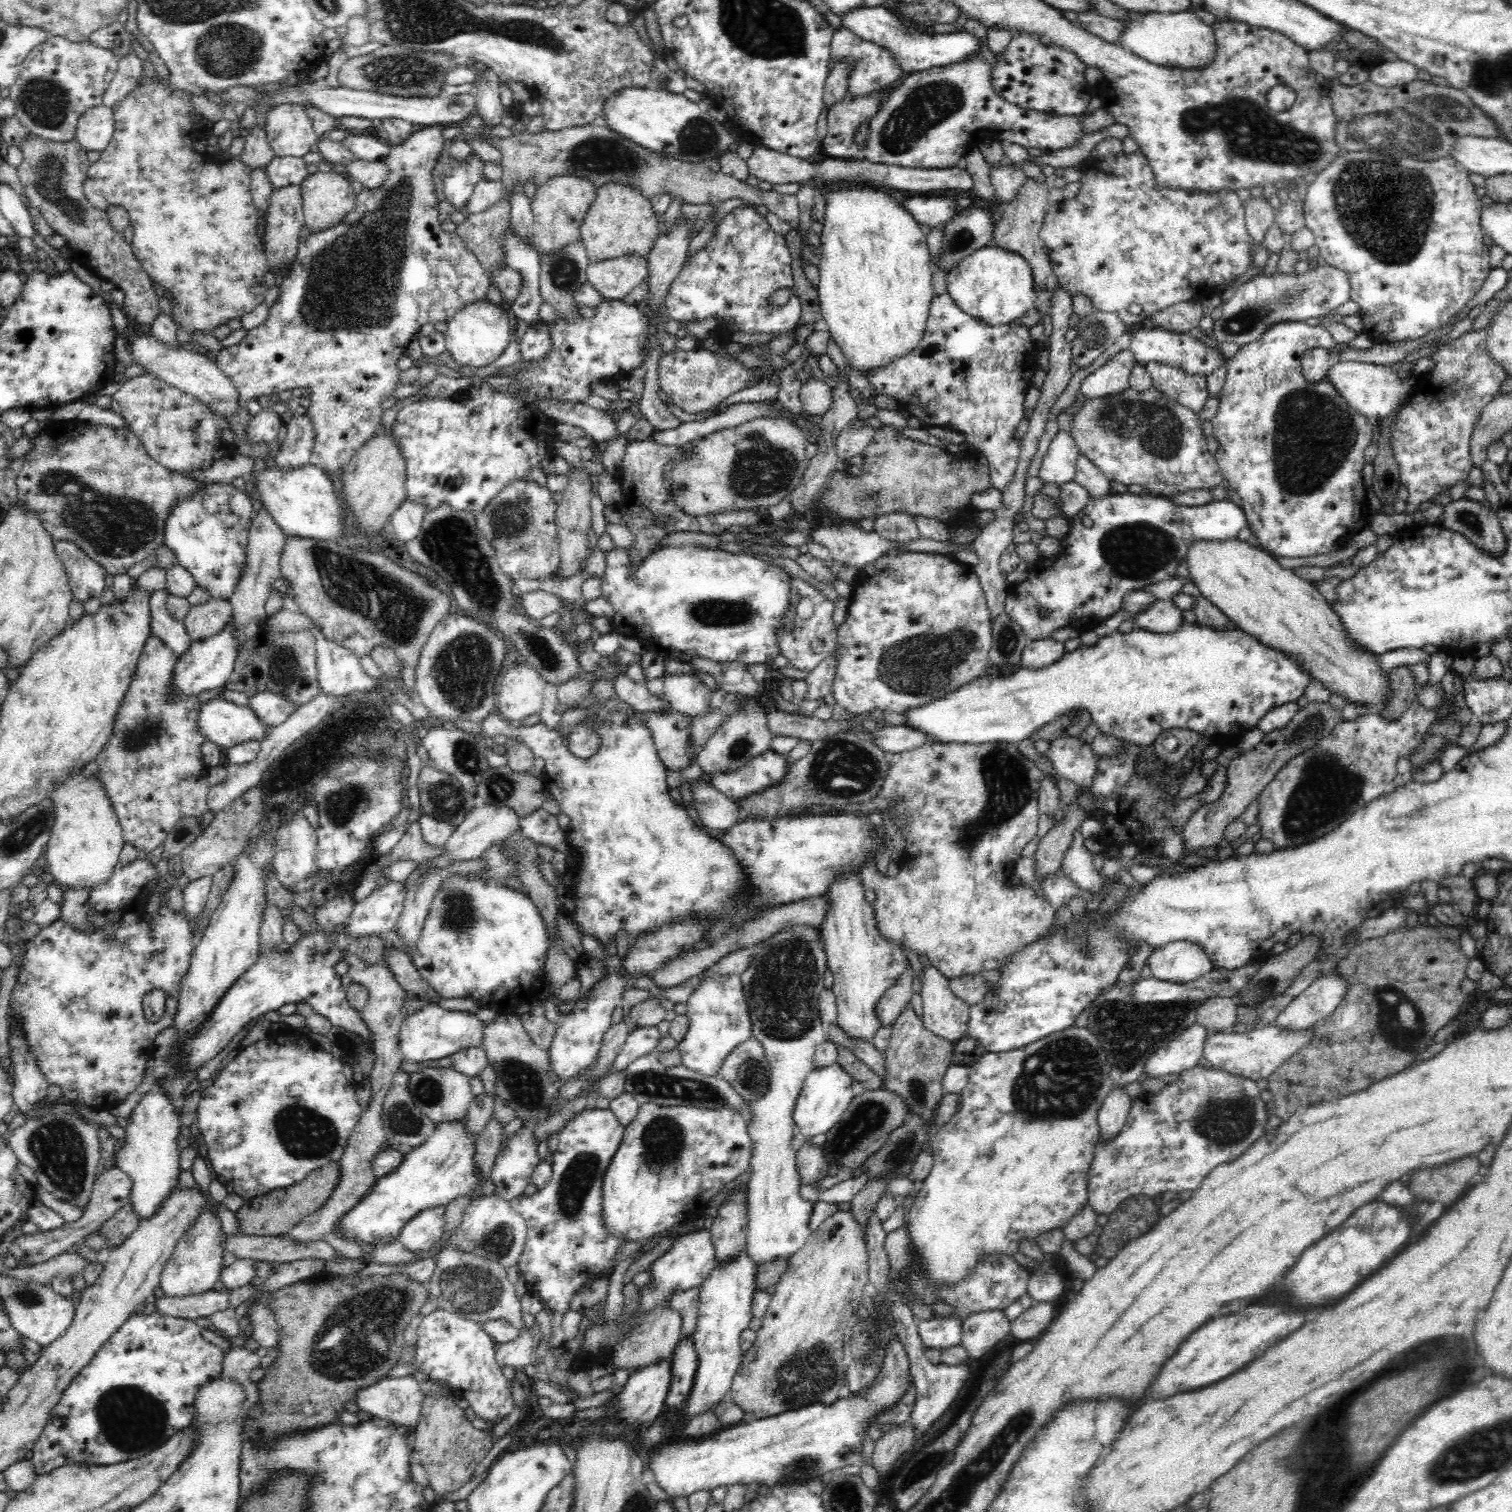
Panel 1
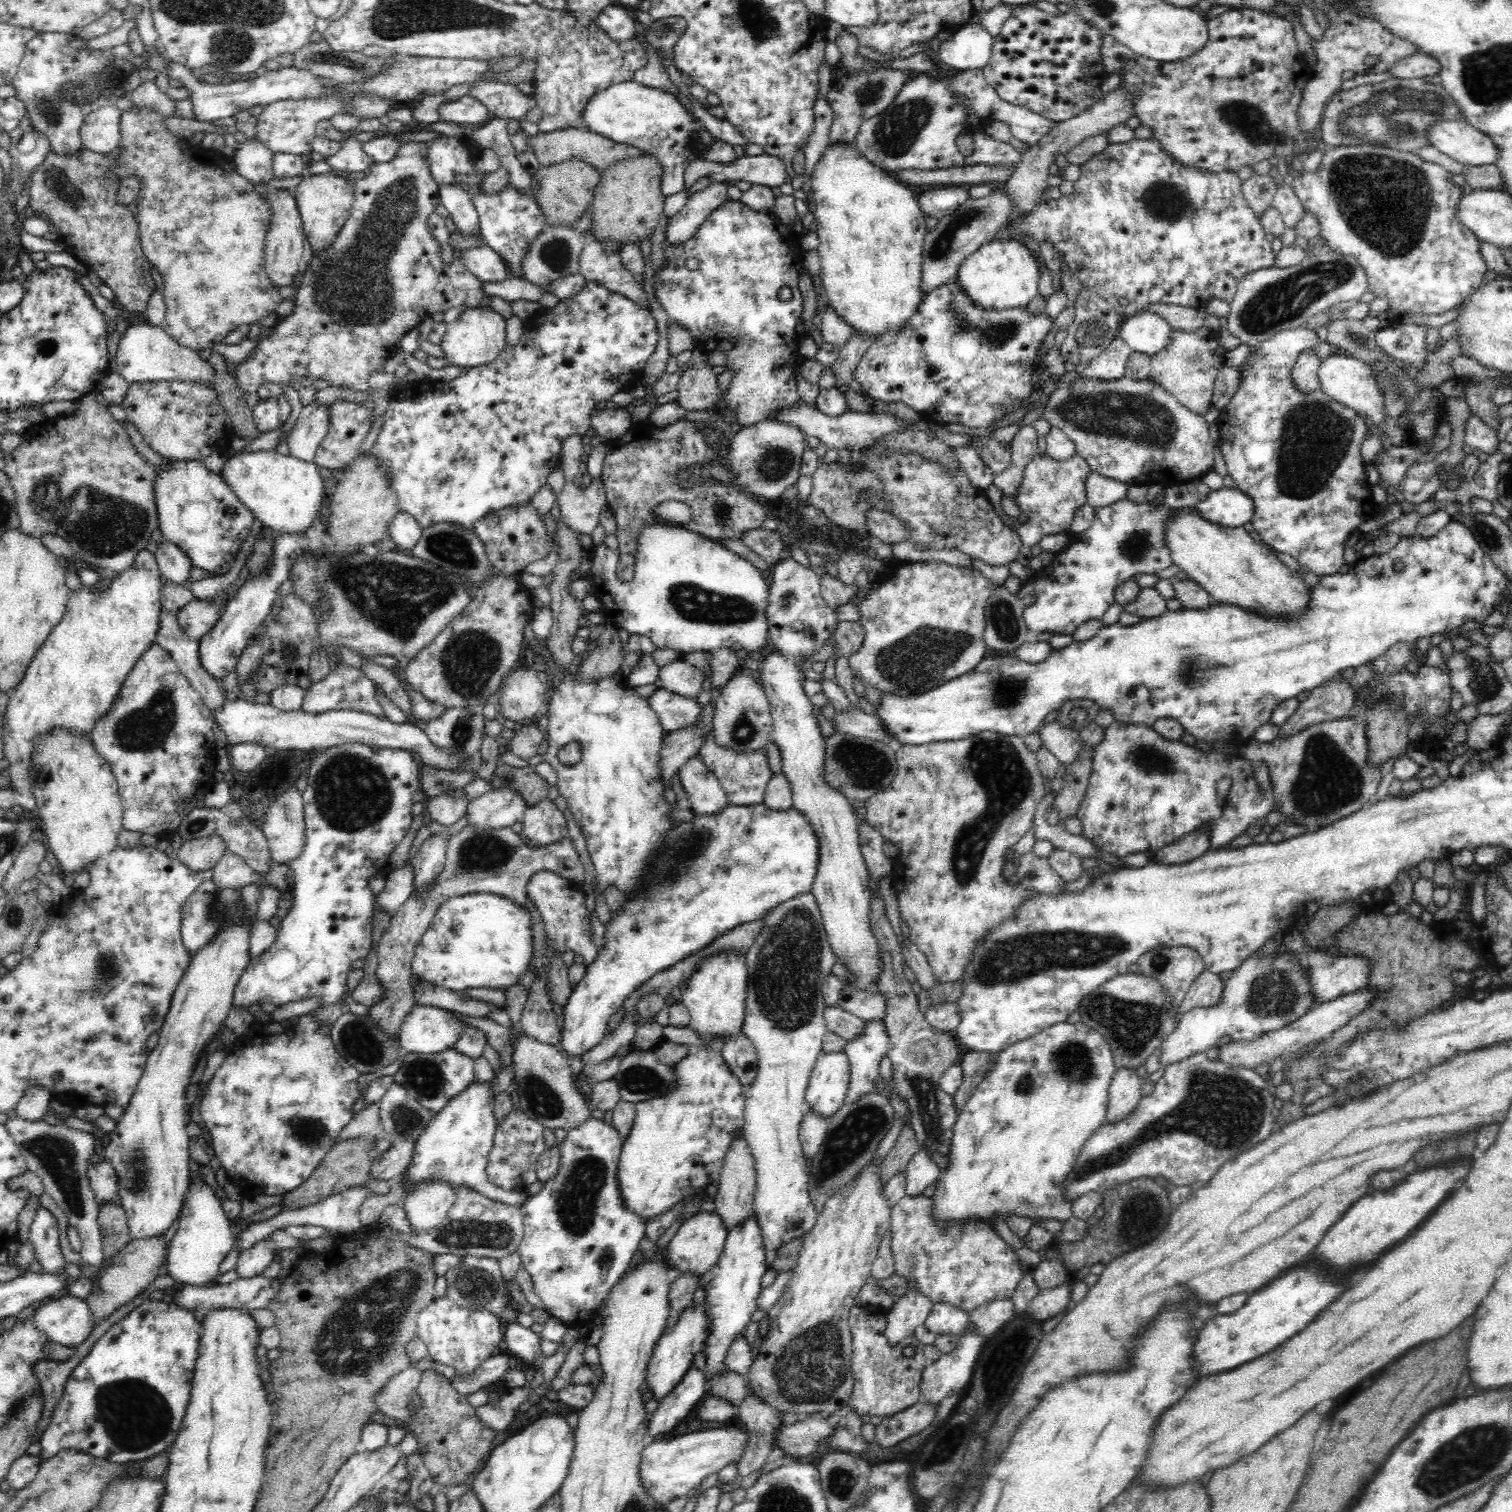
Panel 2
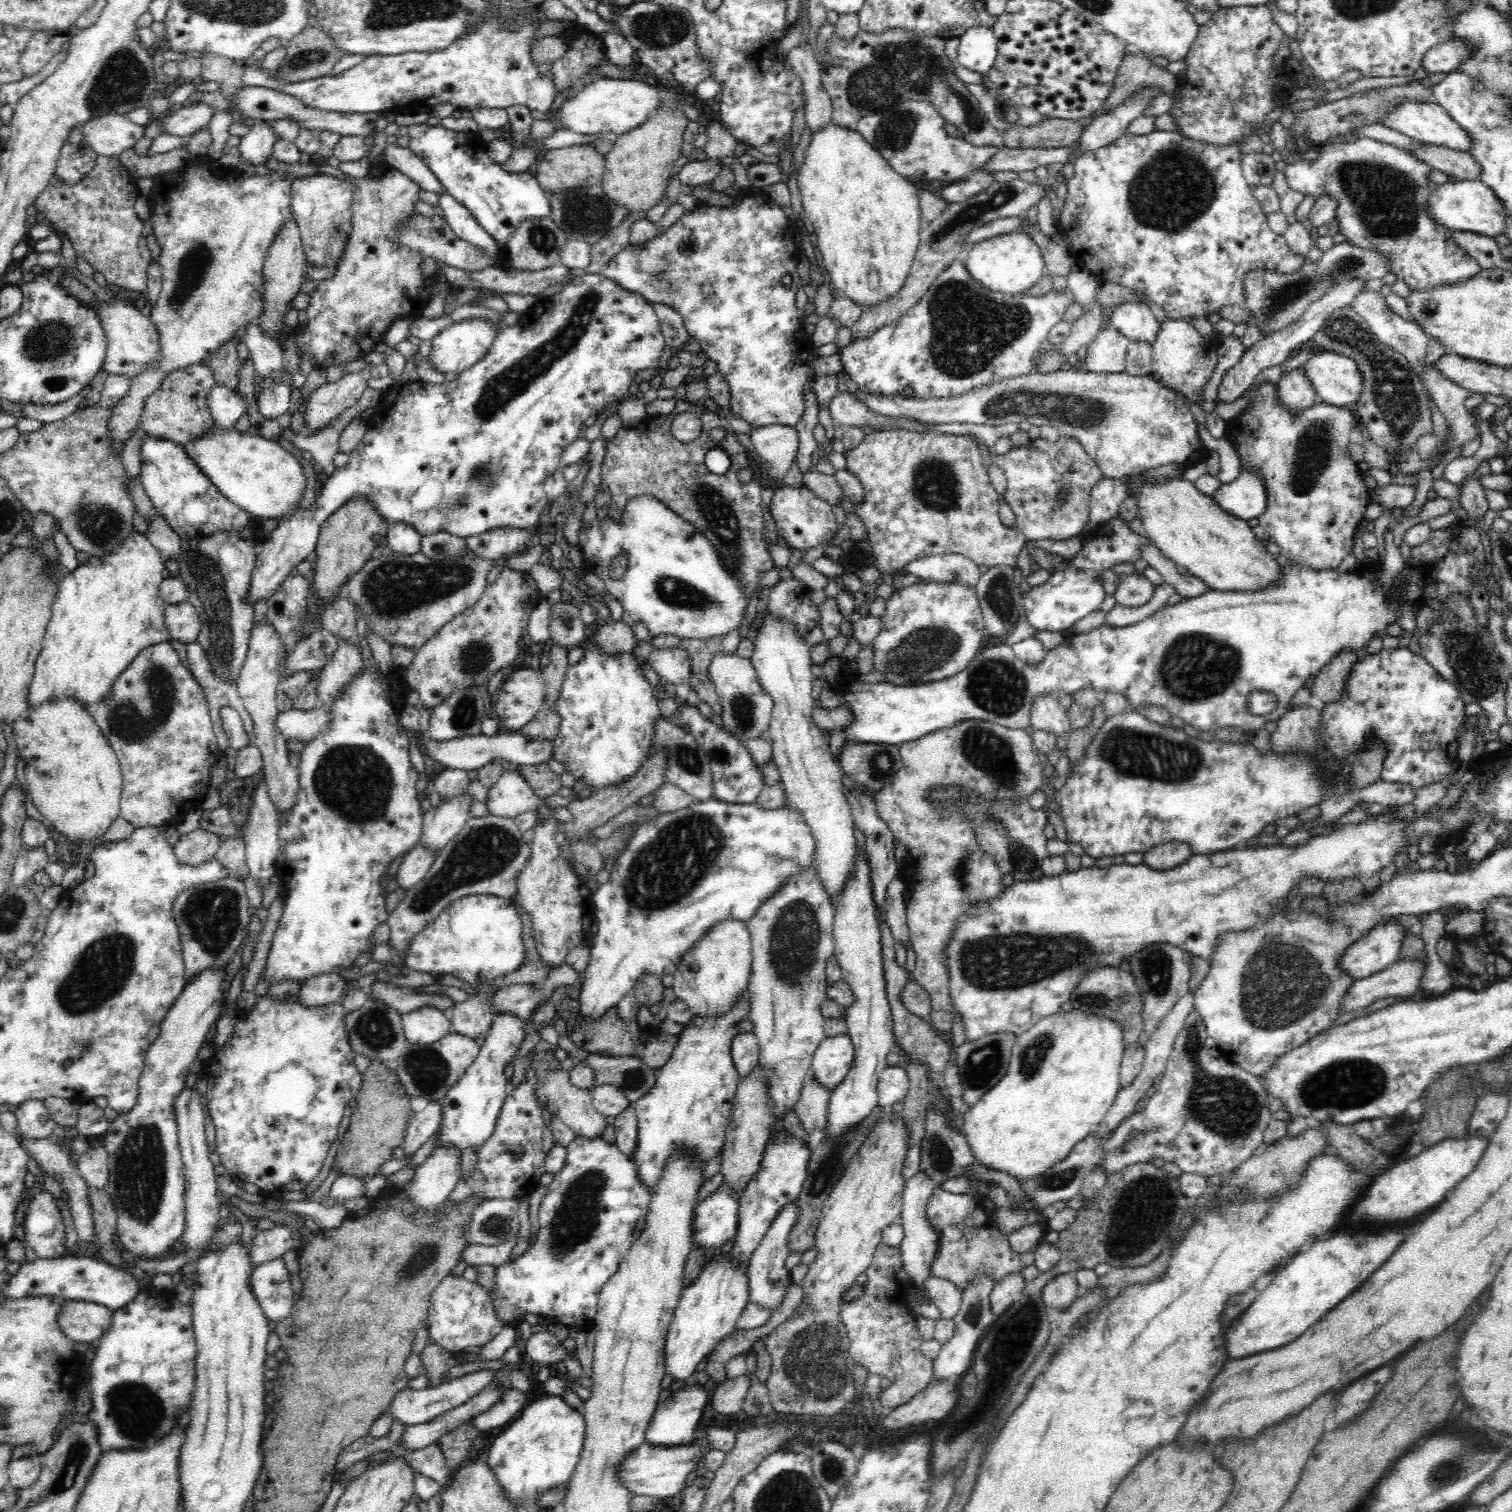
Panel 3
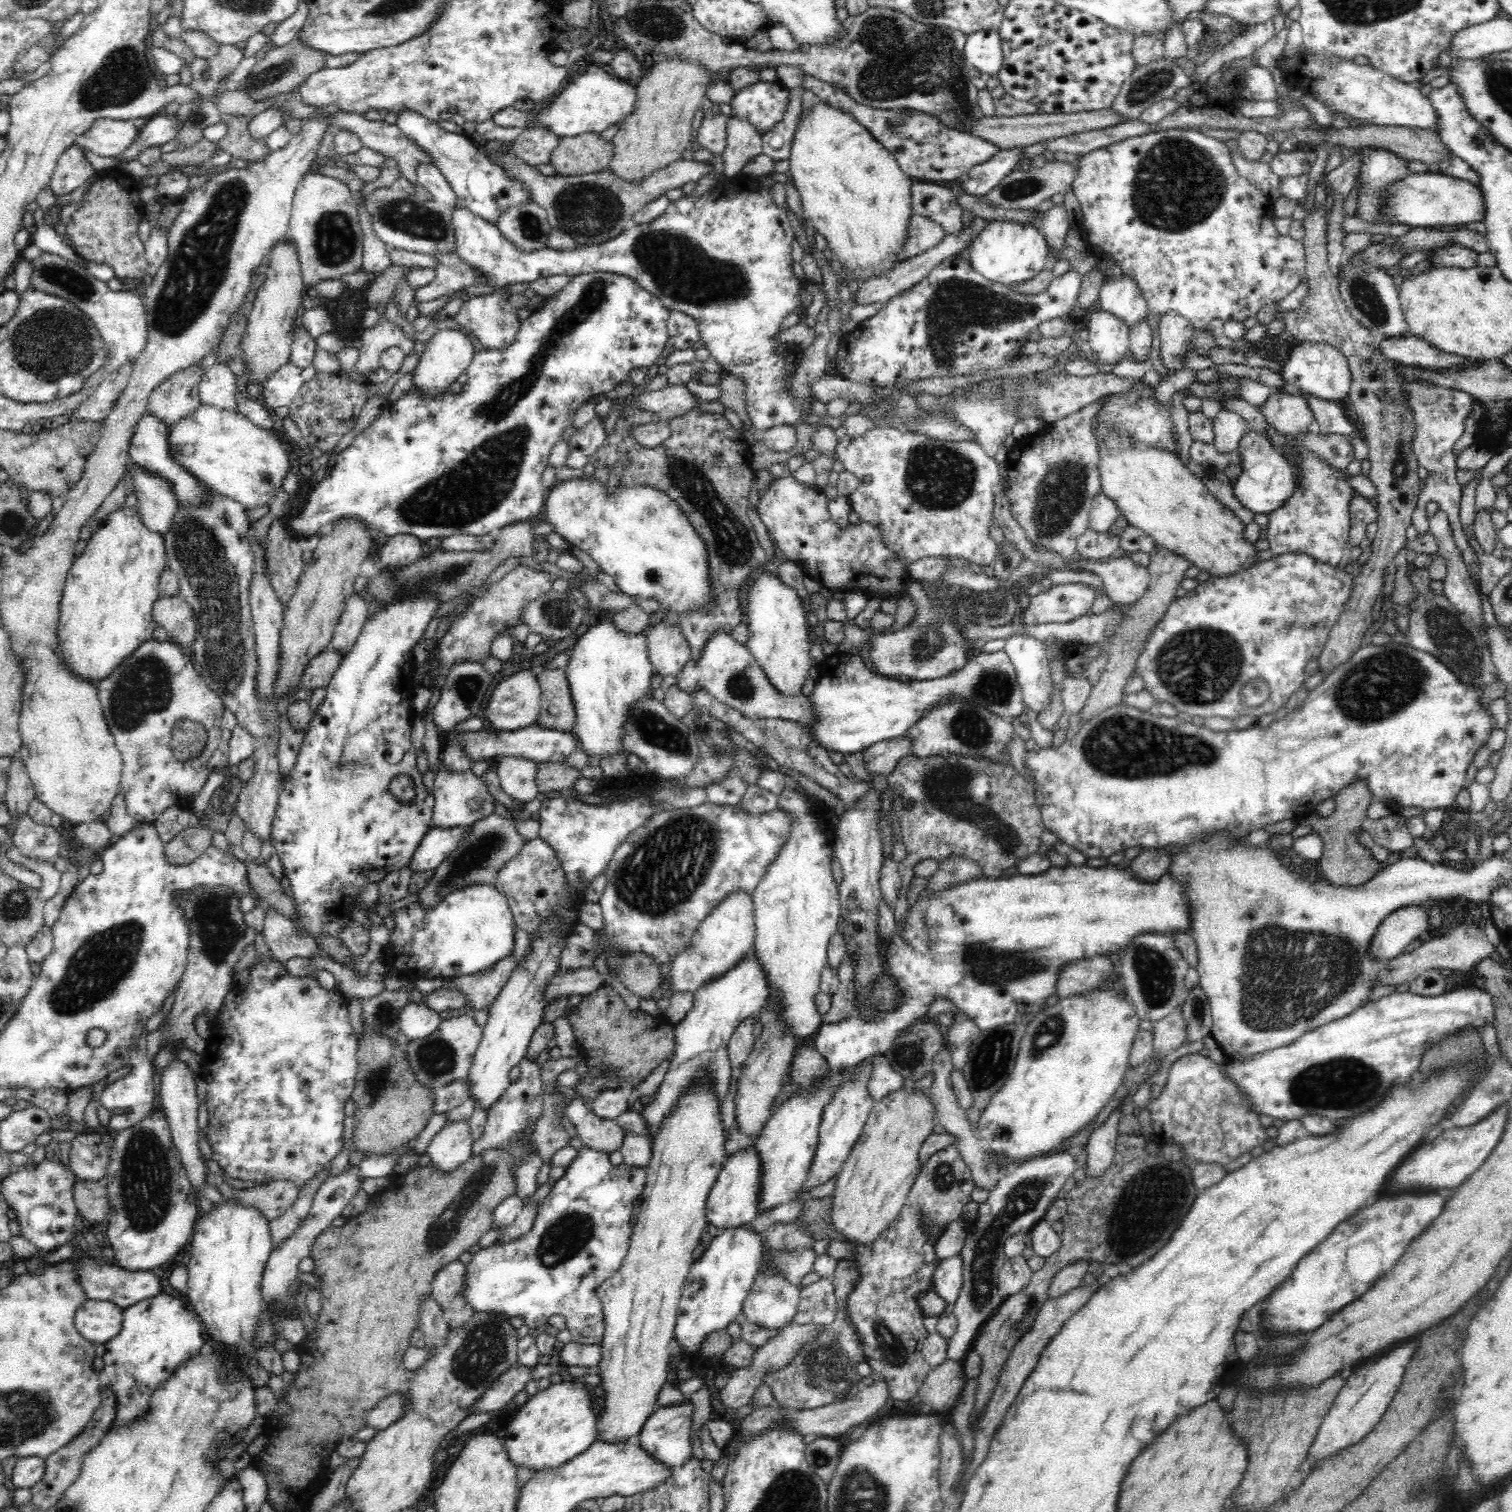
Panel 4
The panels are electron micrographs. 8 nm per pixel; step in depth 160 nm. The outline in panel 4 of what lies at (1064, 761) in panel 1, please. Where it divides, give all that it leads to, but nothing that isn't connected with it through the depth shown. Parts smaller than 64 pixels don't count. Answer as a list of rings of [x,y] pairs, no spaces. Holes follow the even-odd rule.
[[[1024,635],[1012,636],[1003,649],[1016,669],[1024,706],[1038,714],[1050,704],[1053,691],[1044,641]]]

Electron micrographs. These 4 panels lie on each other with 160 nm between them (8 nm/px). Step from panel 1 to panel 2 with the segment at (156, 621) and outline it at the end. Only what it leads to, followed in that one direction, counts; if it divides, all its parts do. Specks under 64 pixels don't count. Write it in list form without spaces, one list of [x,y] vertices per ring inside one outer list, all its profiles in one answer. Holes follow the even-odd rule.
[[[160,608],[158,625],[155,642],[171,654],[188,682],[200,693],[205,705],[211,711],[220,708],[225,697],[218,687],[219,683],[200,664],[199,641],[188,637],[177,616],[165,608]]]

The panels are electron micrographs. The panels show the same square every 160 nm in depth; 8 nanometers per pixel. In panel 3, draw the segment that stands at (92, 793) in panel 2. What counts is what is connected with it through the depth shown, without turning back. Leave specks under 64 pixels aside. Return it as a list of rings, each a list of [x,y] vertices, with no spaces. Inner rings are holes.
[[[61,698],[44,703],[27,712],[26,717],[14,720],[11,725],[20,756],[26,761],[25,777],[29,798],[57,833],[79,847],[79,853],[74,852],[78,856],[93,847],[121,816],[123,778],[116,753],[94,723],[91,710],[74,699]]]

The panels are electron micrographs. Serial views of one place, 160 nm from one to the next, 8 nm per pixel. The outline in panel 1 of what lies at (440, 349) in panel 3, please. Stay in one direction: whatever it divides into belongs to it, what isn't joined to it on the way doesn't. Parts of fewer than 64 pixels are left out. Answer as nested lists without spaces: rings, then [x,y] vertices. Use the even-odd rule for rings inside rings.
[[[484,298],[463,306],[447,320],[445,348],[454,361],[475,370],[493,364],[502,356],[502,352],[508,348],[513,330],[513,318],[510,313]]]

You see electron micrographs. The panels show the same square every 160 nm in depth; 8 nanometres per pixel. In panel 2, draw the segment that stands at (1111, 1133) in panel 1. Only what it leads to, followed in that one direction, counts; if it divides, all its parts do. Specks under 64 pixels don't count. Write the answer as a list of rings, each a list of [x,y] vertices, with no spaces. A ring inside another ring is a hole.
[[[1117,1069],[1108,1088],[1106,1123],[1120,1122],[1132,1114],[1143,1097],[1140,1093],[1140,1084],[1141,1079],[1136,1075],[1136,1071]]]

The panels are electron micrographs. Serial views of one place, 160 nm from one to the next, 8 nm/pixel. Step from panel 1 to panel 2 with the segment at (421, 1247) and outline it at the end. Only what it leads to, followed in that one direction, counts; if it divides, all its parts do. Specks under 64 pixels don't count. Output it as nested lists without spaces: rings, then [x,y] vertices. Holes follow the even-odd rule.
[[[426,1181],[408,1193],[402,1205],[410,1223],[410,1235],[418,1236],[434,1230],[448,1214],[455,1198],[456,1193],[444,1181]]]

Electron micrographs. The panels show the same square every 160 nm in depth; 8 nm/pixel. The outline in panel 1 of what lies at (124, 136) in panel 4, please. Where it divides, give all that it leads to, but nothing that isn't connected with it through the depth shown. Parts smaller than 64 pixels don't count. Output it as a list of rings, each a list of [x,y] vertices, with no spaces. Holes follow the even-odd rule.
[[[100,104],[85,110],[77,122],[74,138],[83,150],[100,153],[108,147],[113,132],[112,109]]]

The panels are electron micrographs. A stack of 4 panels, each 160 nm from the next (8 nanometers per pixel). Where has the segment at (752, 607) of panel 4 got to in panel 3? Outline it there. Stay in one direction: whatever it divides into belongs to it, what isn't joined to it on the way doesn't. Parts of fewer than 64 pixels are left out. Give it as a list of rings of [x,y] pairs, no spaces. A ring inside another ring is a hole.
[[[770,613],[766,618],[758,630],[751,656],[758,682],[773,702],[766,738],[771,743],[771,758],[780,771],[780,783],[785,788],[789,807],[798,809],[810,828],[815,841],[814,868],[836,910],[840,906],[840,896],[848,888],[847,882],[856,872],[856,824],[842,787],[840,765],[830,752],[828,738],[812,718],[815,699],[810,692],[814,688],[814,677],[810,671],[813,662],[808,645],[788,622],[772,619]]]

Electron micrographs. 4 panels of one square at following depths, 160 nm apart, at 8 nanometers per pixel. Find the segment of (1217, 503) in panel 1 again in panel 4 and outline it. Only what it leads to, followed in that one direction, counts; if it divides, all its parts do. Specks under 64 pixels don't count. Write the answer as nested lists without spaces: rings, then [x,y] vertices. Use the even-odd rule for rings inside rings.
[[[1248,430],[1238,442],[1240,474],[1235,478],[1232,491],[1240,505],[1254,514],[1268,514],[1280,508],[1297,488],[1294,467],[1286,461],[1276,447],[1263,434]],[[1081,582],[1052,584],[1031,597],[1024,611],[1024,625],[1064,624],[1091,614],[1098,588]]]

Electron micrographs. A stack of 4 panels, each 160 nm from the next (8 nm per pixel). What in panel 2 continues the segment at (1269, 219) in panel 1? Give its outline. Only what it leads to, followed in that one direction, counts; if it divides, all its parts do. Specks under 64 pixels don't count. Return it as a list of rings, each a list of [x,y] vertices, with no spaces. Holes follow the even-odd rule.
[[[1253,175],[1241,186],[1244,199],[1248,207],[1254,211],[1254,215],[1261,220],[1261,214],[1272,207],[1273,200],[1277,191],[1274,179],[1267,176]]]

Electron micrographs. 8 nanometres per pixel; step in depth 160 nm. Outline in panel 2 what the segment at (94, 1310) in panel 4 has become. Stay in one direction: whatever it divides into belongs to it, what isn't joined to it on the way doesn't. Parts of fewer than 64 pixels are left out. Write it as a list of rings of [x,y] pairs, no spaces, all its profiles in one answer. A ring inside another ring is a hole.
[[[48,1296],[31,1306],[38,1308],[28,1318],[47,1341],[78,1347],[93,1330],[93,1316],[86,1301],[75,1296]]]

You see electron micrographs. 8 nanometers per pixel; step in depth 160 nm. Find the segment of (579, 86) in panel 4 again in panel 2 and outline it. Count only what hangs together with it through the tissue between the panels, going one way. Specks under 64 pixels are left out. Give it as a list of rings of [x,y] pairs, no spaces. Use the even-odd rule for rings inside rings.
[[[636,81],[618,83],[598,91],[587,104],[584,117],[592,132],[616,143],[634,146],[658,161],[663,170],[660,191],[664,198],[683,190],[685,168],[692,161],[704,158],[717,140],[692,110],[688,112],[677,95]]]

